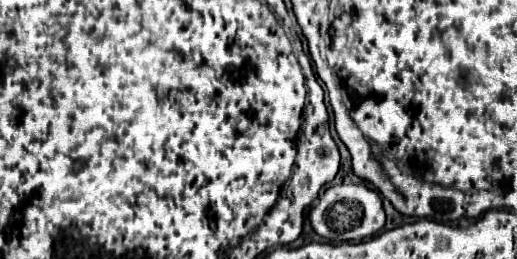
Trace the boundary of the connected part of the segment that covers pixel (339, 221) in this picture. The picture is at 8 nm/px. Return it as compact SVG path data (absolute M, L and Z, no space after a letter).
M332 185L310 209L308 219L312 229L320 237L330 239L334 243L344 243L344 241L368 239L376 235L386 223L386 213L380 195L374 189L368 189L366 185Z

